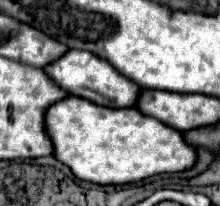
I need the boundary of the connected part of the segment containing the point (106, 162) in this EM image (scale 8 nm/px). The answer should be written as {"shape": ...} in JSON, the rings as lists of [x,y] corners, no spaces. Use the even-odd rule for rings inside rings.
{"shape":[[[68,96],[56,102],[46,112],[46,130],[54,142],[54,156],[70,166],[70,170],[80,178],[94,184],[130,184],[164,172],[184,172],[196,164],[196,148],[184,142],[182,132],[162,124],[160,120],[146,116],[136,108],[106,108],[90,100],[80,100],[78,96]]]}

